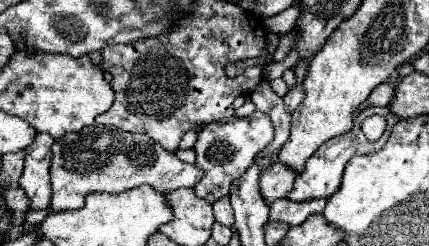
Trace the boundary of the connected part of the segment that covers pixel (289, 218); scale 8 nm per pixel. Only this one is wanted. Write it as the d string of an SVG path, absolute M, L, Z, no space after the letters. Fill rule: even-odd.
M275 200L271 204L269 212L269 222L285 222L289 226L303 224L307 216L323 212L327 200L309 200L309 202L289 202L285 200Z

